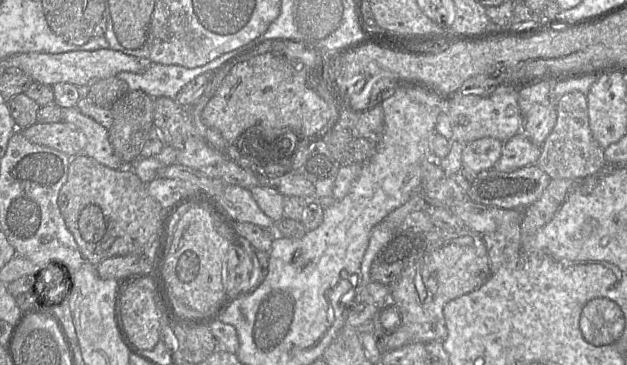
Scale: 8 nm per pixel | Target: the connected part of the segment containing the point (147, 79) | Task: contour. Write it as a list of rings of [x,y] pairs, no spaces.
[[[233,51],[195,68],[149,62],[143,72],[119,72],[116,77],[125,81],[129,90],[141,90],[153,99],[159,97],[174,99],[188,82],[202,73],[210,72],[226,60],[226,57],[230,58]]]

